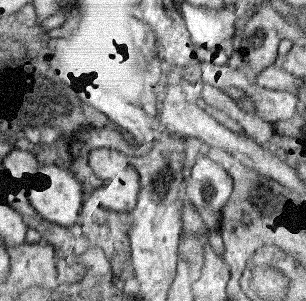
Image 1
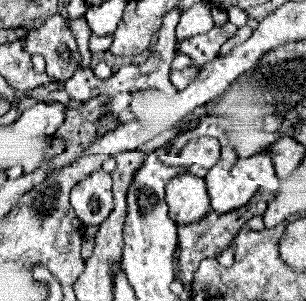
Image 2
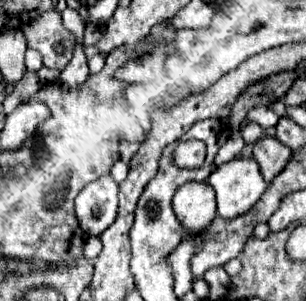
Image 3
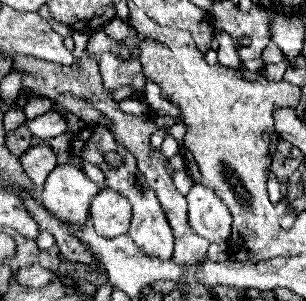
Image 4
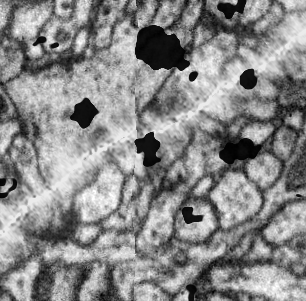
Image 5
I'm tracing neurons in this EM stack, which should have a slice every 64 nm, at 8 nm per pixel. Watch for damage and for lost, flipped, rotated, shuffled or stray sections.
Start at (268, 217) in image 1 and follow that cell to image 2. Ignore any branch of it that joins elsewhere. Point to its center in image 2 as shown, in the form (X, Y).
(41, 229)

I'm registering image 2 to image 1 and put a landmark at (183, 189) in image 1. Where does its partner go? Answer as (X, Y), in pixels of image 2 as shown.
(119, 200)

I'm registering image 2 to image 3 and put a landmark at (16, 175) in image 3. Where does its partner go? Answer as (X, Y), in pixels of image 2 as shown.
(0, 176)

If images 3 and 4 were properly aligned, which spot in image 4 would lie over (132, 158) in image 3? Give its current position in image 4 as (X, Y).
(174, 166)

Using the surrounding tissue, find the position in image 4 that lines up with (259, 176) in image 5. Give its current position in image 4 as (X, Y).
(45, 170)

